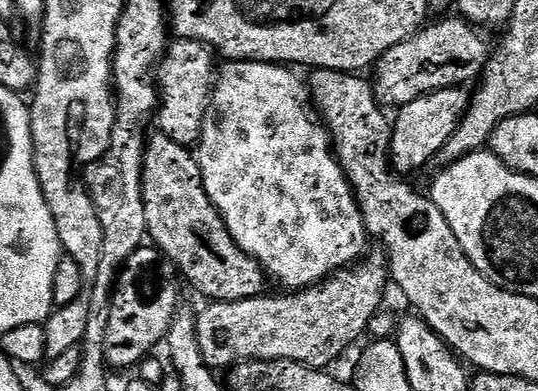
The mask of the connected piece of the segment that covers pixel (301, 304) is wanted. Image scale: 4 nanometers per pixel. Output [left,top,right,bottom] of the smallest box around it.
[197,254,391,370]

